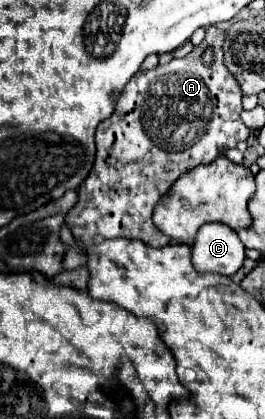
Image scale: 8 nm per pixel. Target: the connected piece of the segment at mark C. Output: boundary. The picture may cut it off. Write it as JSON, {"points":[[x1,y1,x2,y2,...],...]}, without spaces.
{"points":[[209,223,199,229,193,245,193,267,201,273,235,275,243,265,245,247,239,235,223,223]]}

